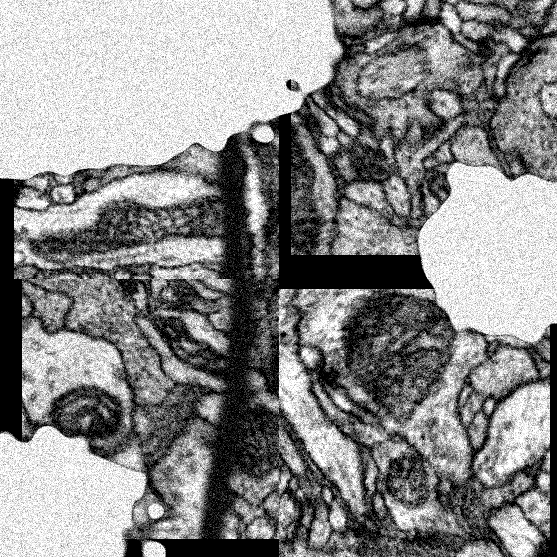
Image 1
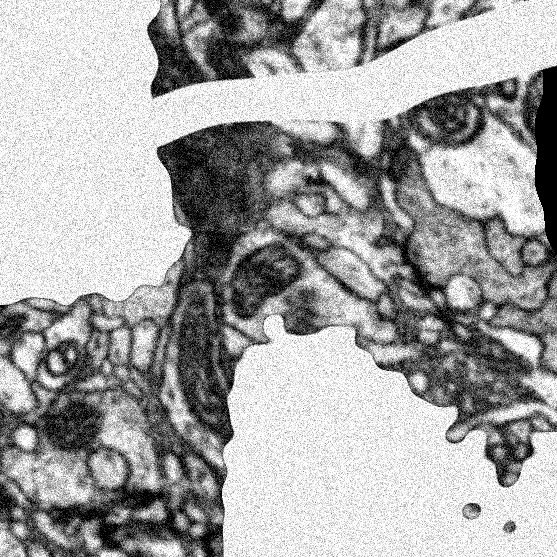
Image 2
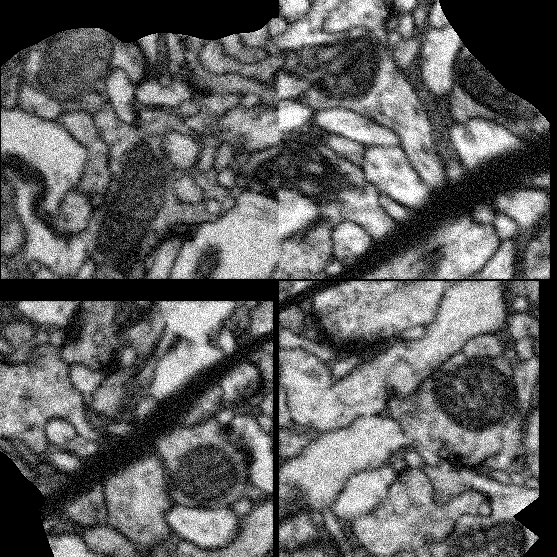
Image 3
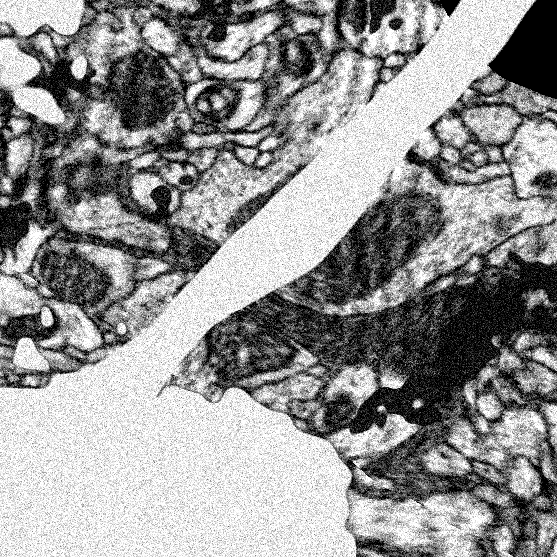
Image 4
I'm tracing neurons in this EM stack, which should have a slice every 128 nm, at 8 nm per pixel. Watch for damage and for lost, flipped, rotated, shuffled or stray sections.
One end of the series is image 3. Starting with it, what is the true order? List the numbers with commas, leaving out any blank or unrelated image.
3, 1, 2, 4

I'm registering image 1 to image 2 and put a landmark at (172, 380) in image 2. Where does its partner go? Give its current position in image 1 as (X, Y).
(314, 154)

